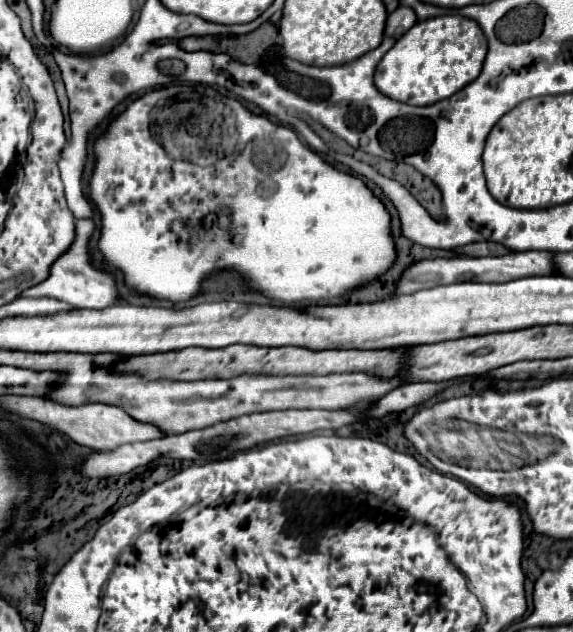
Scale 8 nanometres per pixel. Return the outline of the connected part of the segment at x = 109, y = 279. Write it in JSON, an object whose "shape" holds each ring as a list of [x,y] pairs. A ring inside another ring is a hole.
{"shape":[[[79,219],[77,221],[77,239],[75,239],[73,247],[61,259],[57,259],[57,263],[51,267],[49,277],[43,283],[23,291],[23,295],[49,295],[49,297],[55,297],[55,299],[61,299],[61,301],[73,305],[75,309],[105,309],[111,305],[121,305],[121,295],[117,293],[115,275],[111,271],[99,269],[91,263],[91,253],[89,253],[87,243],[89,243],[93,231],[95,231],[95,223],[91,219]]]}

